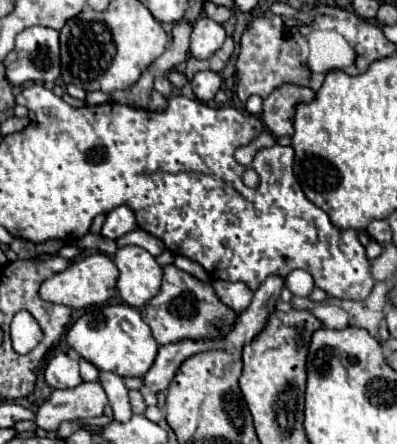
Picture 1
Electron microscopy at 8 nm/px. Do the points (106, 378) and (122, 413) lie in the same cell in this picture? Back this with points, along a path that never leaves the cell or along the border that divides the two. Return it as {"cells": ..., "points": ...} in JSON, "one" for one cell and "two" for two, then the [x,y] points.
{"cells":"one","points":[[113,393]]}

